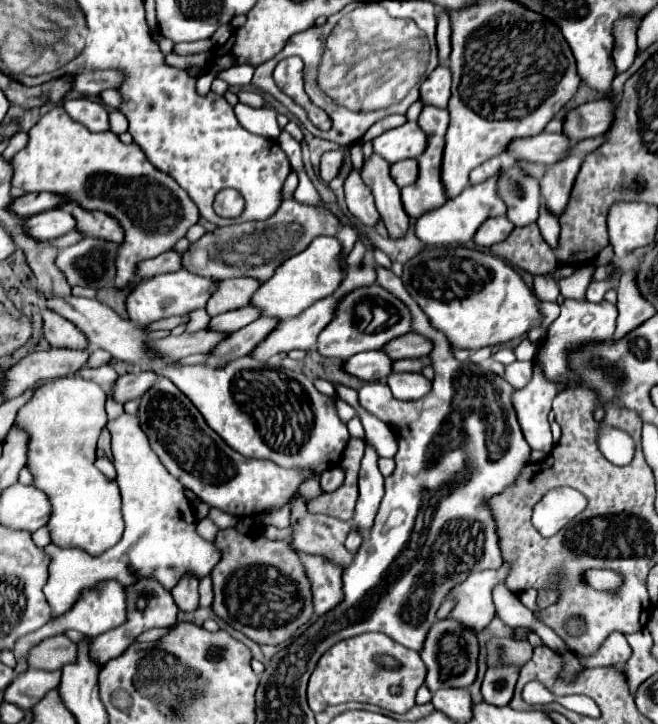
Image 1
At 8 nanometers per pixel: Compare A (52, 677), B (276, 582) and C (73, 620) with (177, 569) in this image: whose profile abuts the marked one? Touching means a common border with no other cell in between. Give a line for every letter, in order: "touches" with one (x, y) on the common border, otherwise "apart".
A: apart
B: touches (219, 557)
C: touches (86, 589)

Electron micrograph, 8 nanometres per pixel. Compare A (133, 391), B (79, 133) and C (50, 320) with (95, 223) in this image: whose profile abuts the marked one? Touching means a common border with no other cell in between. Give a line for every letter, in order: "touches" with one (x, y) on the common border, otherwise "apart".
A: apart
B: touches (103, 212)
C: apart

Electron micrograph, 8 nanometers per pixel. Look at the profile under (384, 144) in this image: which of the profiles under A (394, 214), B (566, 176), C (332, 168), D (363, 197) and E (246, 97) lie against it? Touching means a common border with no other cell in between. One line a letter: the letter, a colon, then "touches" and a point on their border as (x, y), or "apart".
A: touches (383, 157)
B: apart
C: apart
D: apart
E: apart

